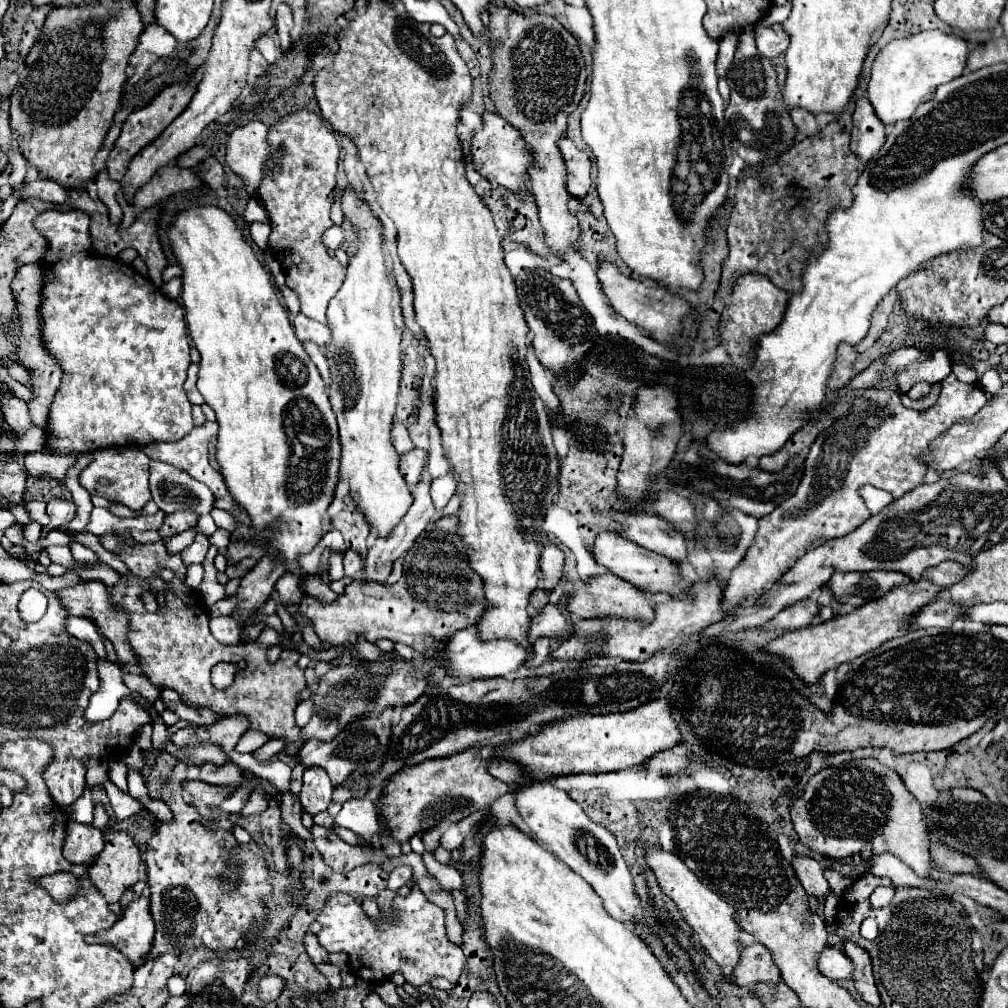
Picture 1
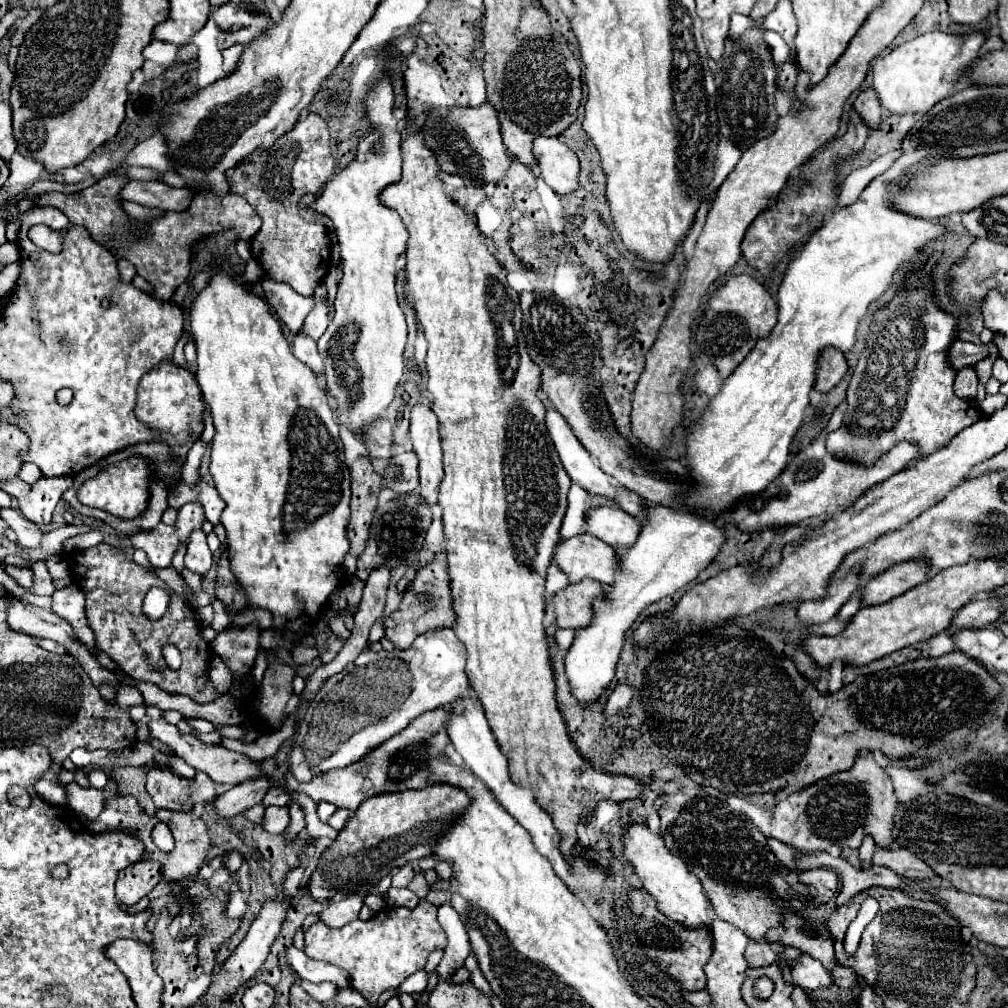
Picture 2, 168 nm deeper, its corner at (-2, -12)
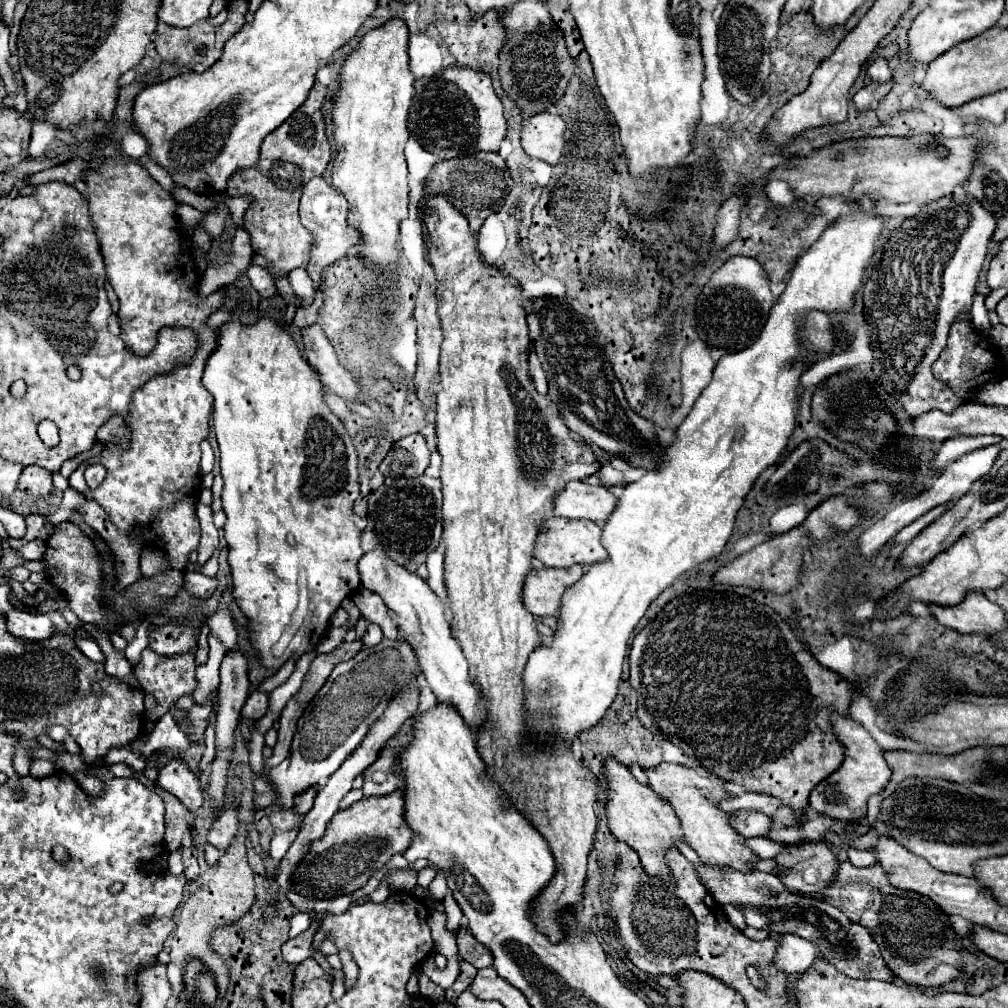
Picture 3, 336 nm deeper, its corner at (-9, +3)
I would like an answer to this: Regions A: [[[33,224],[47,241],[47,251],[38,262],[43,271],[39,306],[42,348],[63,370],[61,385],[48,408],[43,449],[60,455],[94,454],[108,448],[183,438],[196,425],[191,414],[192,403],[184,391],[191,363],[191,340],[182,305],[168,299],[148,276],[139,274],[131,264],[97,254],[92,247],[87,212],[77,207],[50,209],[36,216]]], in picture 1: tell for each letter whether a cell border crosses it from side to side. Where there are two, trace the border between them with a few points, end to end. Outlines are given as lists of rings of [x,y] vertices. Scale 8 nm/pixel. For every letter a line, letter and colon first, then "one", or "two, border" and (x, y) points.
A: one

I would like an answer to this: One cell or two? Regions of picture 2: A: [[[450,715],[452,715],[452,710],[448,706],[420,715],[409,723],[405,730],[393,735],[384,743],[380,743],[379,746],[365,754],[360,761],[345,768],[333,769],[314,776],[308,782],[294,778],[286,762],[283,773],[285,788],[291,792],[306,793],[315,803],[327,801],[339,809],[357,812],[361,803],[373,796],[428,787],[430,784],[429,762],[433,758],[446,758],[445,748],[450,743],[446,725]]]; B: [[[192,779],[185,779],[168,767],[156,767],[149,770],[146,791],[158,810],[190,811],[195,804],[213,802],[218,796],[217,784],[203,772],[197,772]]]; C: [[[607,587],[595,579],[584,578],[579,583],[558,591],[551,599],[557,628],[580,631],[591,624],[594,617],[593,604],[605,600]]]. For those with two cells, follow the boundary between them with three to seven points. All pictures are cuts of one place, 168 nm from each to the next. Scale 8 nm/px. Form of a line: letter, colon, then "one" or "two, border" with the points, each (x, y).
A: one
B: one
C: one

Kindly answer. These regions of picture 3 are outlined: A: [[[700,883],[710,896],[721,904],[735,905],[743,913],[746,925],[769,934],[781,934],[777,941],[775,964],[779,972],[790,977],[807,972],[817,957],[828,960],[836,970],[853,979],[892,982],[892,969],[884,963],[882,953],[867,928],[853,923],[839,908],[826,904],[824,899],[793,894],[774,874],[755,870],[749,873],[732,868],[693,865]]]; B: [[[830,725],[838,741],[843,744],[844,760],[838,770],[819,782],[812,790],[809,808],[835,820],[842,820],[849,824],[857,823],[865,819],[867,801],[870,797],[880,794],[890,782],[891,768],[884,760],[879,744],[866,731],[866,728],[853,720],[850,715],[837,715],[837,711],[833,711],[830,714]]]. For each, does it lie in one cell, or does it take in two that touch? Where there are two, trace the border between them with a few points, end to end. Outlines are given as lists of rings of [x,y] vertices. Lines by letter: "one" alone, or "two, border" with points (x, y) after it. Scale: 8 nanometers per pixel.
A: two, border (781, 935), (783, 933), (795, 933), (804, 937), (817, 948), (818, 955)
B: one

